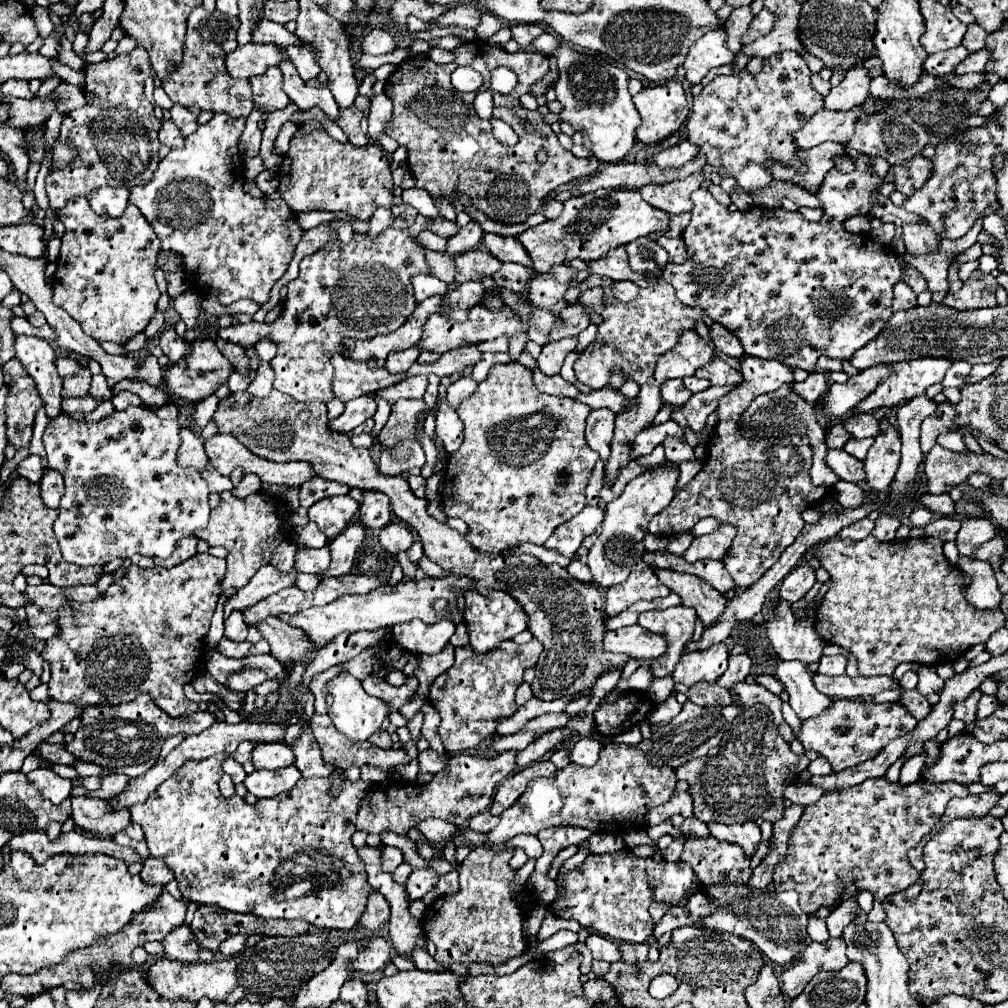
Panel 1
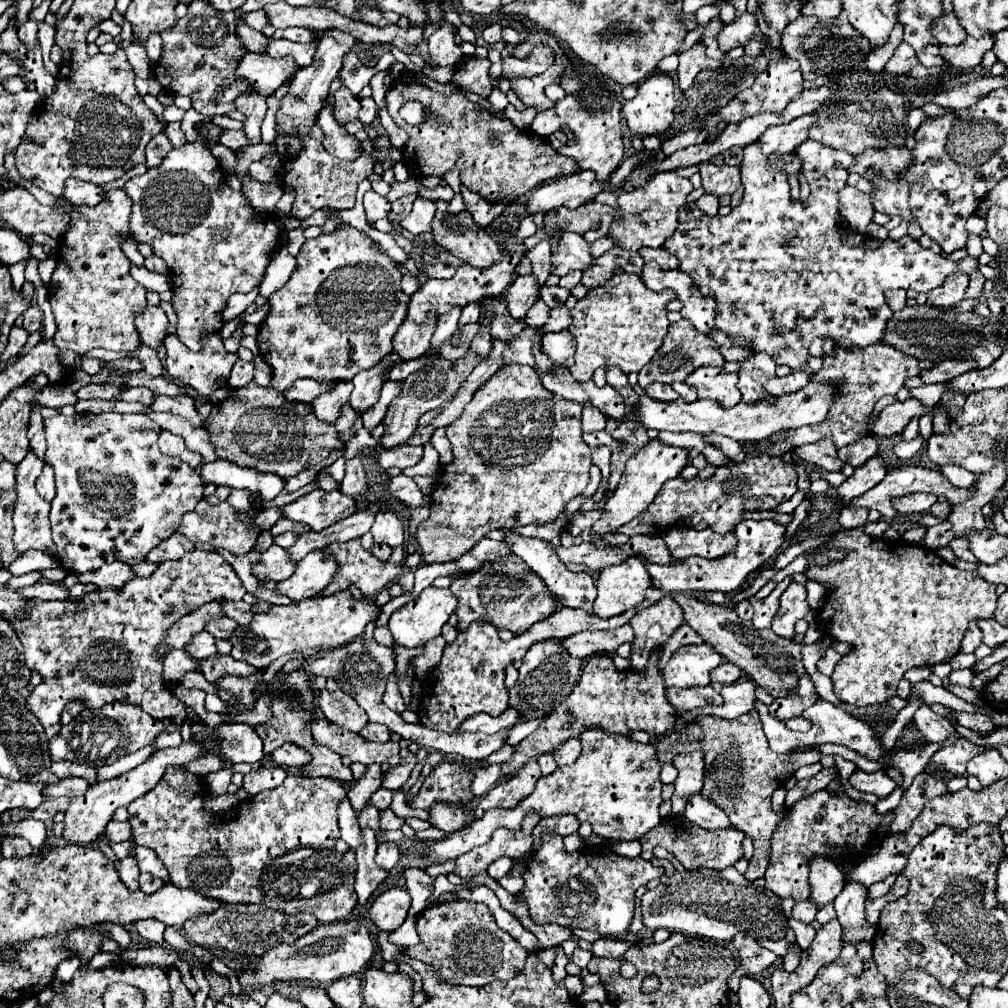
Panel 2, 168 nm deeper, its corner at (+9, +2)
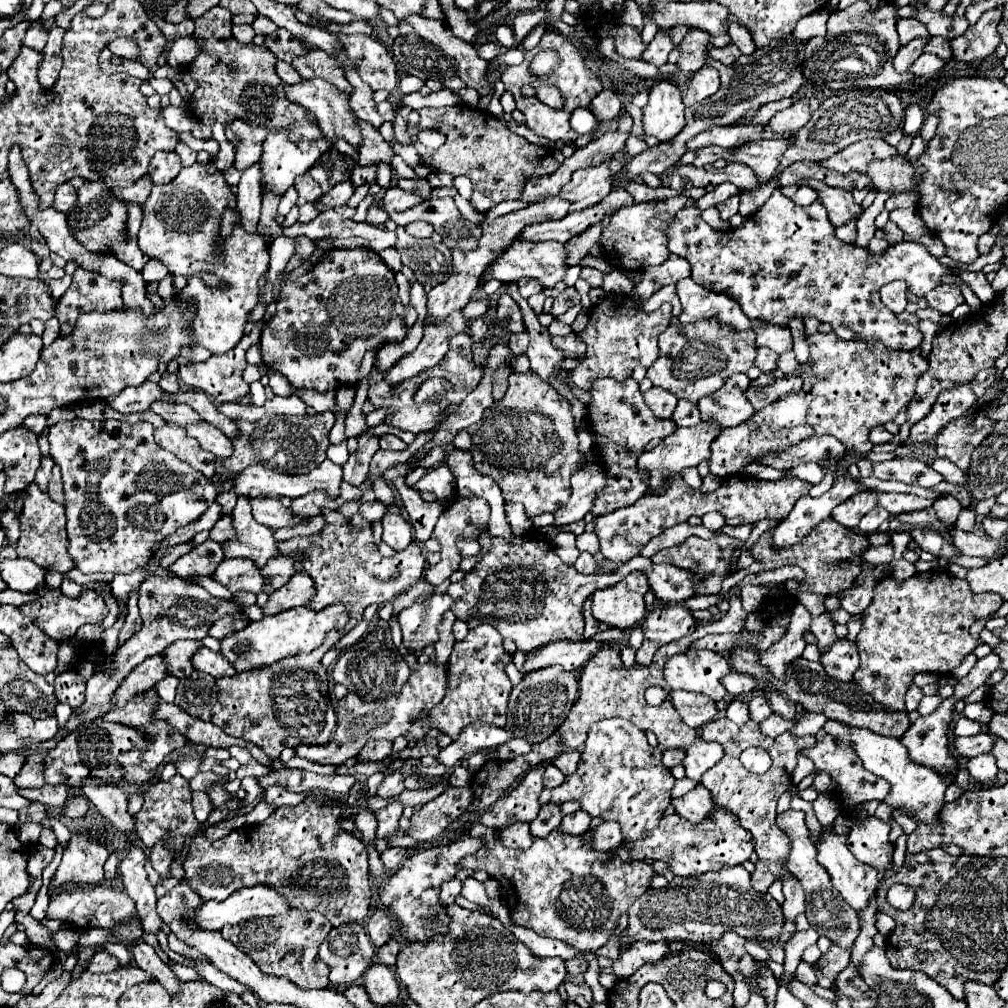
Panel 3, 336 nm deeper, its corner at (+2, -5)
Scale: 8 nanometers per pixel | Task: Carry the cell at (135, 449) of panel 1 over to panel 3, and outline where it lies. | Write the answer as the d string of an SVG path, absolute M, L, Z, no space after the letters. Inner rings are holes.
M74 418L48 428L48 442L50 456L62 470L70 542L68 552L82 574L130 574L142 568L162 538L176 532L180 526L196 522L218 496L218 488L212 482L206 482L190 464L180 462L154 442L152 426L146 422L138 422L132 428L126 422L88 422Z

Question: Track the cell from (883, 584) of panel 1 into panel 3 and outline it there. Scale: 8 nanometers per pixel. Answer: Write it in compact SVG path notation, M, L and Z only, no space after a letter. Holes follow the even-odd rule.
M930 570L918 576L914 574L912 578L904 580L900 586L896 586L896 580L892 576L882 578L880 584L874 588L872 604L864 610L862 630L856 637L860 668L854 674L854 682L862 690L878 698L878 702L882 702L886 708L904 710L904 696L912 686L914 676L918 672L932 672L938 676L946 676L956 666L960 666L962 658L968 656L978 646L978 642L972 640L972 636L968 634L968 628L978 618L990 618L1000 606L1002 598L998 598L998 594L972 594L970 586L966 586L966 580L954 578L944 570Z

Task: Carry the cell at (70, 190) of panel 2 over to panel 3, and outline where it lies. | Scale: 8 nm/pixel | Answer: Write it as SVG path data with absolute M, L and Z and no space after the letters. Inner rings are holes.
M62 184L56 188L54 192L54 202L52 202L52 208L58 210L58 212L64 212L70 210L70 206L74 206L74 194L76 190L70 186L70 184Z

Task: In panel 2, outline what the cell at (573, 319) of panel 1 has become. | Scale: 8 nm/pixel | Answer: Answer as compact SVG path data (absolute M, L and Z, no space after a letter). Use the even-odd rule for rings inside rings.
M527 327L523 337L515 337L509 341L509 349L503 353L503 365L507 363L519 363L519 365L531 365L533 367L533 339L535 335L543 337L543 327Z

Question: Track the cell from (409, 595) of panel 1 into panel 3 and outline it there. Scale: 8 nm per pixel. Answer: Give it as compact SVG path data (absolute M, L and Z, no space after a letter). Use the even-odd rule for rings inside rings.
M308 606L290 608L274 616L264 616L258 622L250 622L244 630L232 632L226 638L220 640L220 652L222 656L234 666L236 672L252 670L258 666L274 664L286 656L294 656L300 652L312 652L316 646L322 644L326 632L338 630L348 622L348 614L344 612L344 606L328 606L326 610L314 612L308 610Z

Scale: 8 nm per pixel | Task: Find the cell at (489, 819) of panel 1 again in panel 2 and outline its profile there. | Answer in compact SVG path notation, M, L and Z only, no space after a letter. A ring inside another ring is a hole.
M435 803L435 807L431 809L429 823L447 833L455 833L467 825L467 817L465 811L459 807L447 807L445 803Z

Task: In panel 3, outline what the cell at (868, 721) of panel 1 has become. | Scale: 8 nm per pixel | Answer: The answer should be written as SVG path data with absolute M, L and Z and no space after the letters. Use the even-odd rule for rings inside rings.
M822 612L820 616L814 616L810 630L818 638L818 648L820 650L830 646L830 642L834 642L834 638L838 638L834 634L834 620L832 620L830 612Z

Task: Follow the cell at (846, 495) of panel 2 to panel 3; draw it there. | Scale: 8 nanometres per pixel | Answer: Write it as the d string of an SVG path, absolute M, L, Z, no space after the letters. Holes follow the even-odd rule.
M876 492L856 494L854 498L842 502L842 506L834 508L834 510L832 510L832 518L834 518L838 524L846 526L846 528L856 528L858 522L862 520L862 516L864 516L866 512L870 512L870 510L878 504L876 498L874 498L874 494L876 494Z

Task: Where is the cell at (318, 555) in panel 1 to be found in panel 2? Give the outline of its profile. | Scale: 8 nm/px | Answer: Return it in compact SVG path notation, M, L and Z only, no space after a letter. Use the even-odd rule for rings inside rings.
M271 545L267 551L263 551L259 561L253 565L253 573L257 575L257 579L269 581L285 581L295 573L295 569L297 563L291 561L289 551L279 545Z

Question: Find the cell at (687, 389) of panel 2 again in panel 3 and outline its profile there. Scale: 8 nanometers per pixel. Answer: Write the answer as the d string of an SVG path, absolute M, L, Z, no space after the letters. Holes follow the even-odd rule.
M678 400L672 420L676 426L694 426L700 422L700 412L698 412L696 404L686 402L686 400Z

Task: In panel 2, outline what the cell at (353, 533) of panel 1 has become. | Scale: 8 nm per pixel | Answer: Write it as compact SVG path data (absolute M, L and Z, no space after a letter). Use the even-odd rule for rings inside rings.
M325 549L311 551L309 555L303 557L303 561L299 561L299 571L295 571L291 579L279 583L279 593L291 599L313 597L333 581L337 569L339 565L335 555L327 553Z

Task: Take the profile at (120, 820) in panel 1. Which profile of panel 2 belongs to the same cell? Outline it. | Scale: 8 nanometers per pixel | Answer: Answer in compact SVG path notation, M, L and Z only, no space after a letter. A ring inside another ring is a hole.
M47 797L47 799L33 811L37 817L31 817L31 819L51 821L51 819L55 817L55 813L59 813L59 811L67 811L69 803L71 803L71 797L57 797L57 799Z

